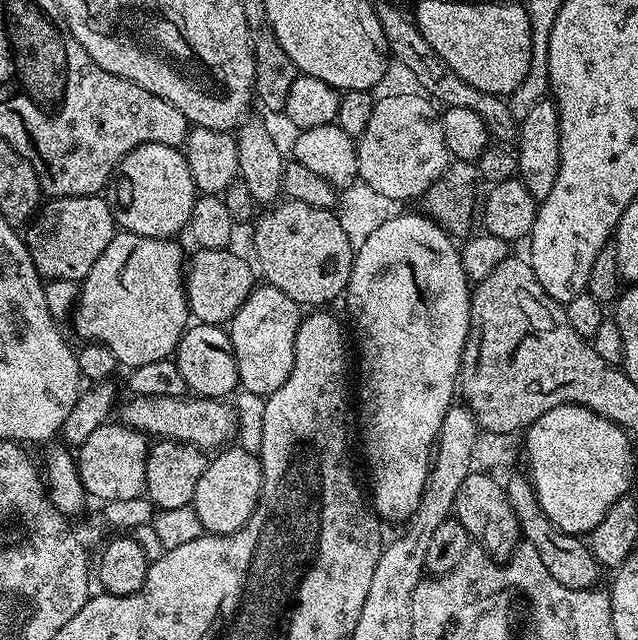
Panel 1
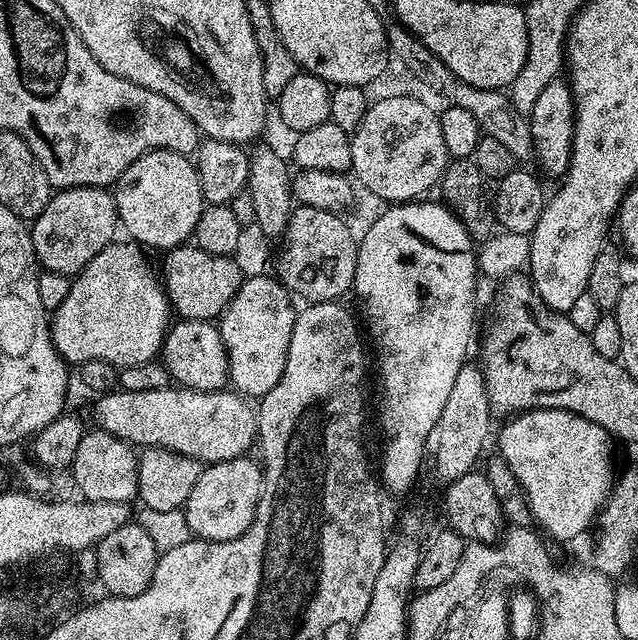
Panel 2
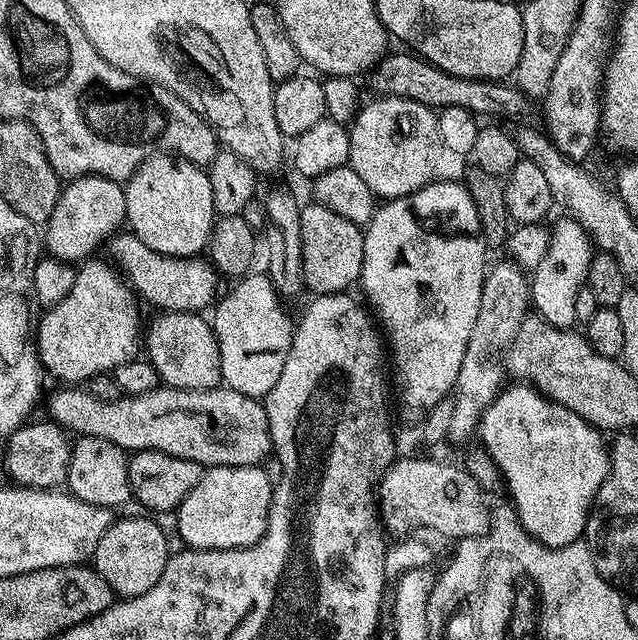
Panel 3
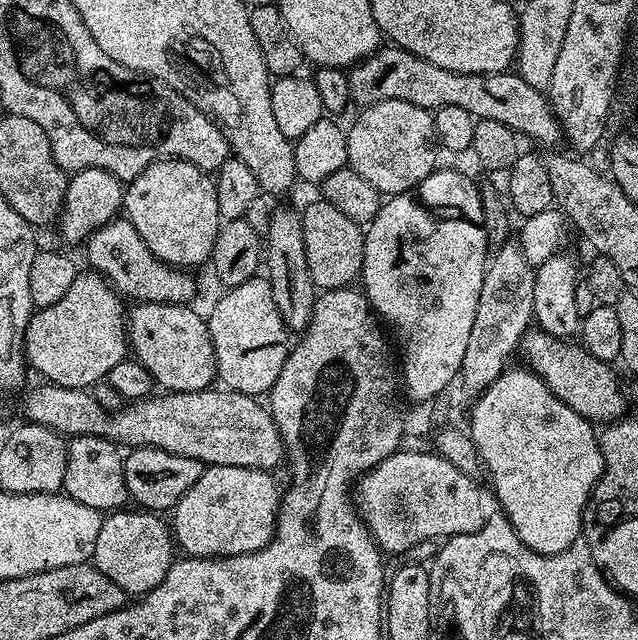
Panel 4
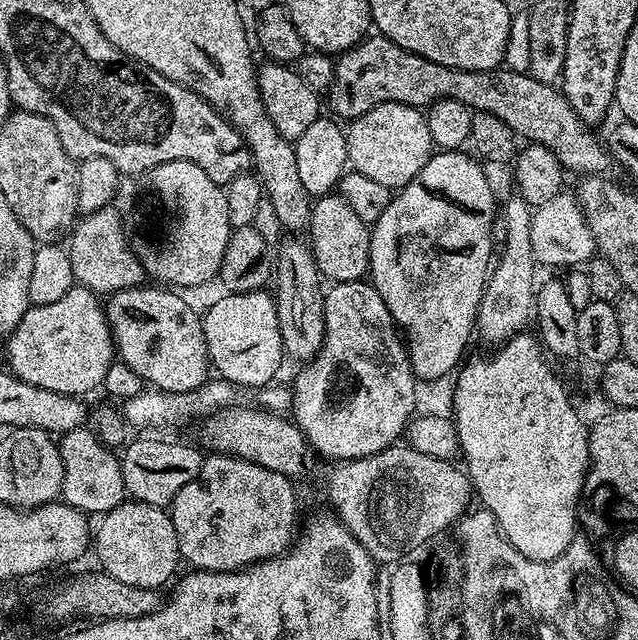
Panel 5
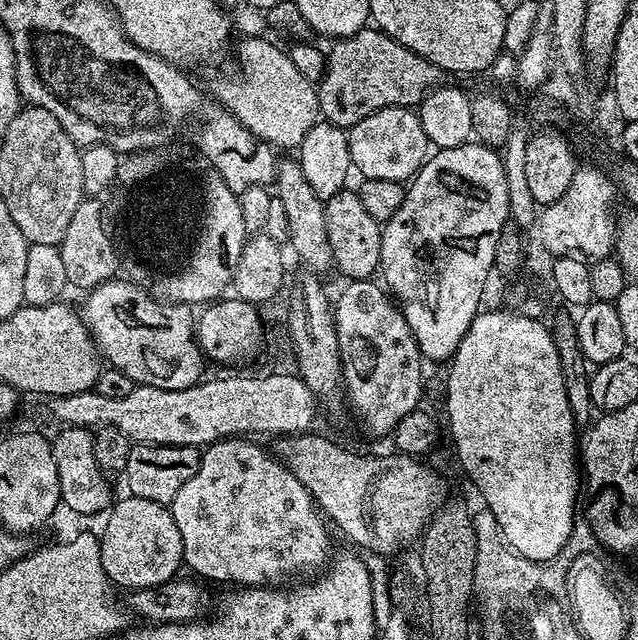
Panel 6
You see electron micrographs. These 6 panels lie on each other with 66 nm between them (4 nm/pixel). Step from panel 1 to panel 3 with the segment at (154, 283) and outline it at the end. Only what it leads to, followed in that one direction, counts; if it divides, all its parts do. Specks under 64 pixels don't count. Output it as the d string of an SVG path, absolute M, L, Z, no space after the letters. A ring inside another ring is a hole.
M96 259L76 268L70 294L58 306L47 309L34 328L40 363L49 377L64 380L60 382L87 382L99 373L111 373L122 362L137 359L142 352L141 301L111 263L103 264Z

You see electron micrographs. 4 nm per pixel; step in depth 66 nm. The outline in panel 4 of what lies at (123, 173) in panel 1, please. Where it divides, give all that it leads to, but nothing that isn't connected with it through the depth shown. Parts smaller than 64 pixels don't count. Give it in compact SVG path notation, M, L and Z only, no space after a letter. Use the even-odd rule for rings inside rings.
M171 158L155 160L134 177L124 189L123 211L159 260L184 270L211 257L222 223L213 177L190 162Z

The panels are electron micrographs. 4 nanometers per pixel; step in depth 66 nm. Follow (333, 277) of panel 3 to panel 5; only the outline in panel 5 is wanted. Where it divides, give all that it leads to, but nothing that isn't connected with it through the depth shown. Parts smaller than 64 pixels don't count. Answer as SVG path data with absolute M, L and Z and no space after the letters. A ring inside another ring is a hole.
M338 194L315 197L312 218L307 233L312 234L310 247L321 277L325 281L341 284L359 280L368 272L372 234L370 225L362 222L348 203Z

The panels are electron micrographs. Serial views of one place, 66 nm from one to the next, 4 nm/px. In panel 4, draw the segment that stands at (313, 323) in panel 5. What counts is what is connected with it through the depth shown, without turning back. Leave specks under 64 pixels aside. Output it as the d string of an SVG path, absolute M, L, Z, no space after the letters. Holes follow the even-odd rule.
M280 206L272 209L270 230L266 237L266 279L272 287L278 314L282 314L289 333L302 334L307 330L312 317L318 289L310 278L310 270L306 266L304 221L297 209L296 212L292 208L280 208Z

